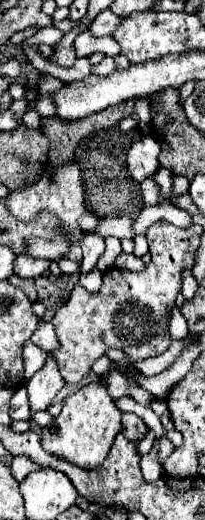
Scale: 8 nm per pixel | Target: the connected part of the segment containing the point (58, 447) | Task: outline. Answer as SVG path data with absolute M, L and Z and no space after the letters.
M97 380L63 400L61 414L41 430L41 444L47 452L81 468L97 468L107 458L109 446L113 444L117 432L121 432L121 410L109 396L103 380Z

